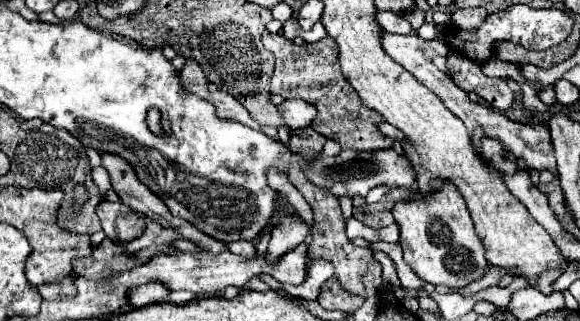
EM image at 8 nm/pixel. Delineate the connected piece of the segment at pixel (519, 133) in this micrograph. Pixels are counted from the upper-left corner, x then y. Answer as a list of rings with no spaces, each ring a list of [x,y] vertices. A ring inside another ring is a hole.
[[[383,33],[383,47],[385,47],[385,53],[391,55],[391,59],[395,59],[397,63],[401,63],[409,73],[413,73],[427,89],[431,89],[439,99],[441,103],[455,115],[459,117],[465,127],[469,131],[473,131],[475,127],[483,127],[485,135],[489,135],[491,139],[497,139],[507,151],[511,151],[519,161],[525,161],[531,169],[537,169],[537,171],[551,171],[555,173],[555,157],[553,157],[553,147],[551,147],[551,139],[549,139],[549,127],[545,123],[521,123],[521,121],[513,121],[509,119],[507,115],[491,109],[491,107],[485,107],[485,105],[479,105],[479,103],[473,103],[465,91],[461,91],[453,79],[445,73],[441,73],[435,65],[433,65],[433,57],[437,55],[447,55],[447,43],[441,43],[441,41],[427,41],[427,39],[421,39],[419,35],[391,35],[391,33]]]

